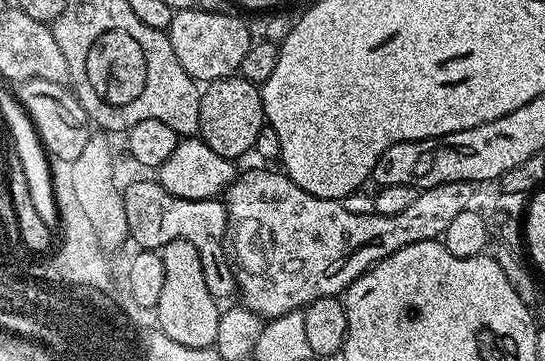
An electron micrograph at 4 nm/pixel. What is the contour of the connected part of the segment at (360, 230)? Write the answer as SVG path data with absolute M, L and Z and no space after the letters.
M282 170L247 171L244 175L243 172L236 174L235 180L226 189L225 202L227 205L229 255L233 260L233 266L236 270L235 281L238 298L243 298L240 299L242 306L251 310L252 313L259 315L260 319L268 321L279 318L283 314L302 311L304 307L307 307L321 297L329 297L330 295L342 296L343 292L347 290L347 286L353 281L357 281L357 277L364 275L370 267L377 266L385 257L397 253L397 249L405 249L405 245L413 245L417 241L439 239L442 237L445 229L449 229L449 225L453 222L453 217L457 217L457 213L466 211L472 206L471 191L473 191L473 187L470 183L446 183L445 185L437 185L436 187L420 190L417 201L413 201L413 205L409 205L409 209L405 209L396 215L358 215L357 213L349 213L349 209L345 209L342 202L338 199L318 199L313 197L313 193L305 193L305 189L301 189L301 185L293 182Z

